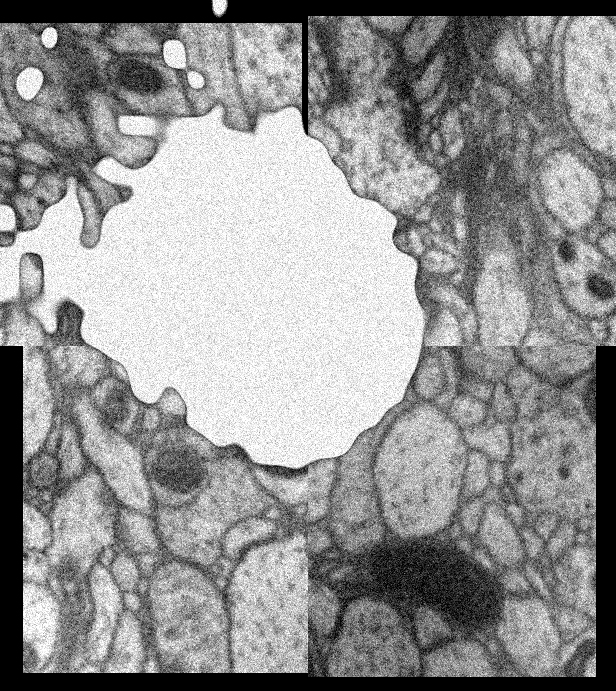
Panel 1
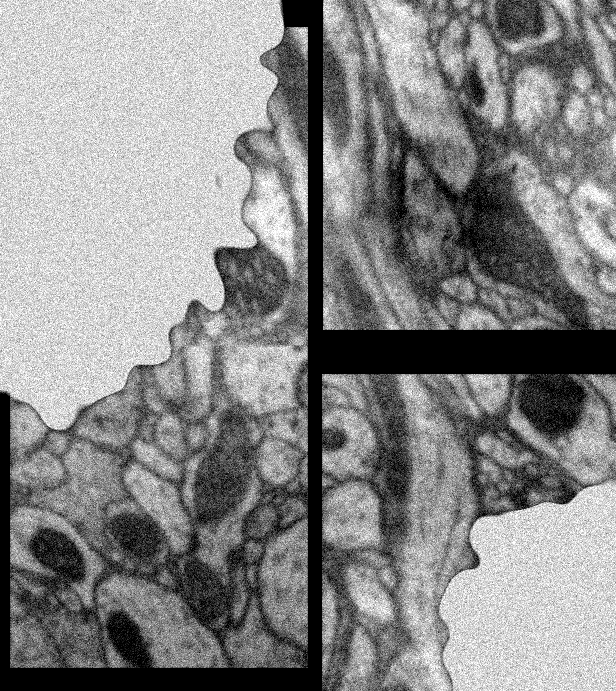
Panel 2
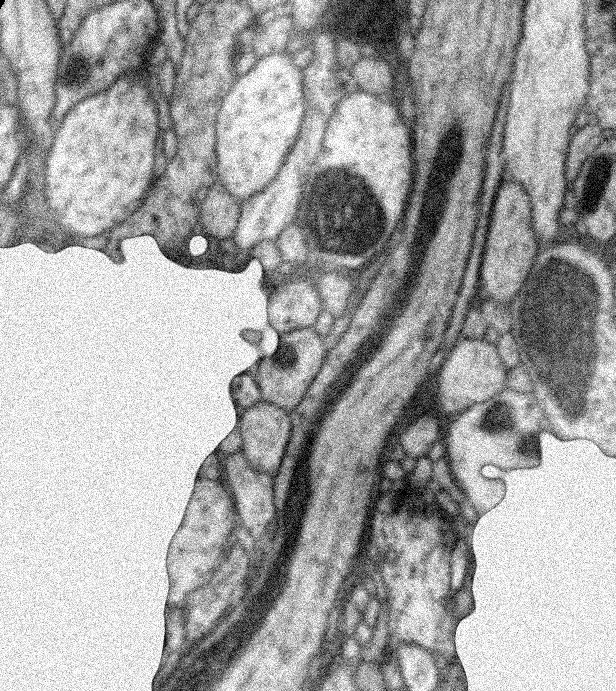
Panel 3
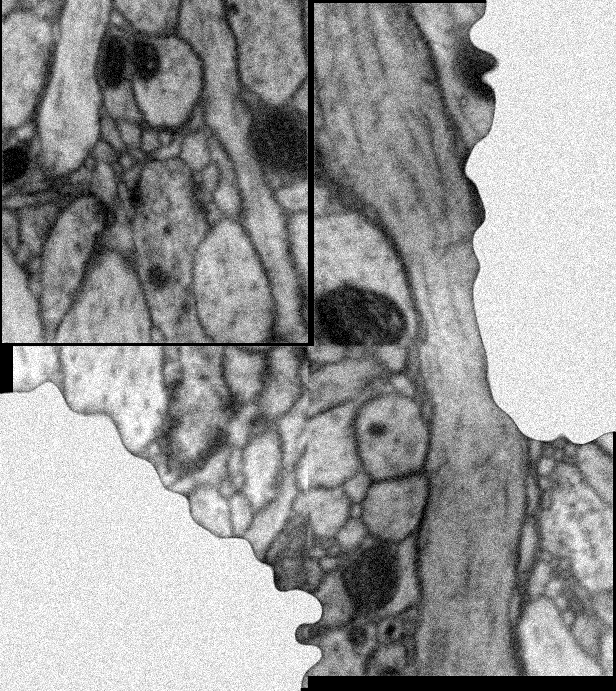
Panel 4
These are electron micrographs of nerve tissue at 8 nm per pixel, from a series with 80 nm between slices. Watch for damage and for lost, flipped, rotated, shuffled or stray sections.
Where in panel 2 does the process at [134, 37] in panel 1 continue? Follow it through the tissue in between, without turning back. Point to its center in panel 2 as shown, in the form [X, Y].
[459, 287]

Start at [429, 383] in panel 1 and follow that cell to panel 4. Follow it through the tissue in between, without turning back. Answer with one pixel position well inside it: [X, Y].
[245, 369]

